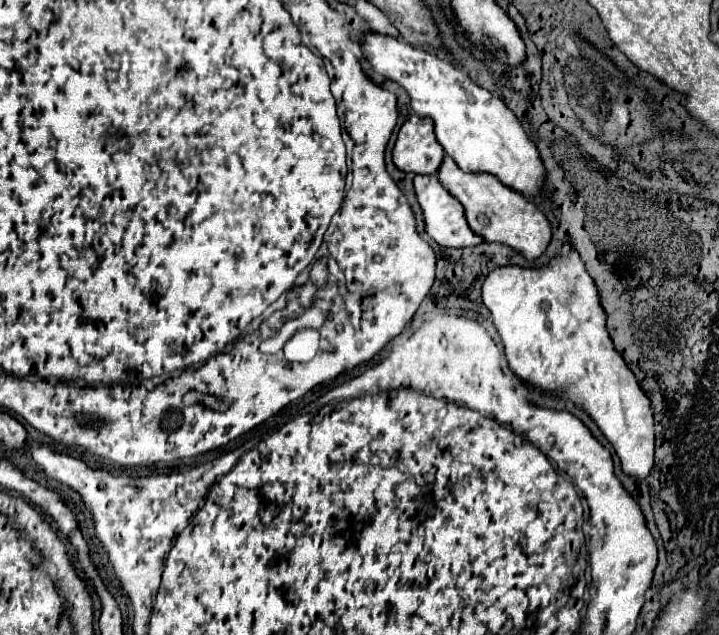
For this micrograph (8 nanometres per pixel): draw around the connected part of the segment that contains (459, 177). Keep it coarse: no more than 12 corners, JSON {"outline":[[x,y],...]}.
{"outline":[[450,156],[436,176],[470,228],[530,262],[552,240],[548,218],[490,174]]}

